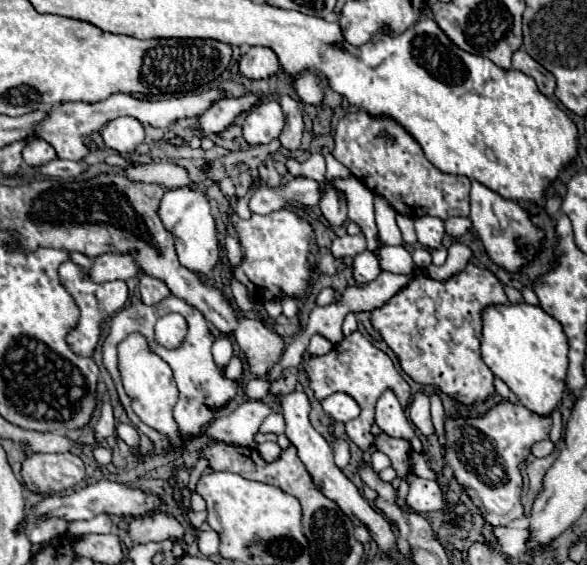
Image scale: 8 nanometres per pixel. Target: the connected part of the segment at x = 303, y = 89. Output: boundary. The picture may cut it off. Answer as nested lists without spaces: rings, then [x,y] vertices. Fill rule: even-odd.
[[[305,71],[301,75],[295,75],[295,89],[297,89],[297,95],[303,103],[307,105],[321,105],[321,99],[323,99],[323,89],[317,81],[317,73],[315,71]]]

